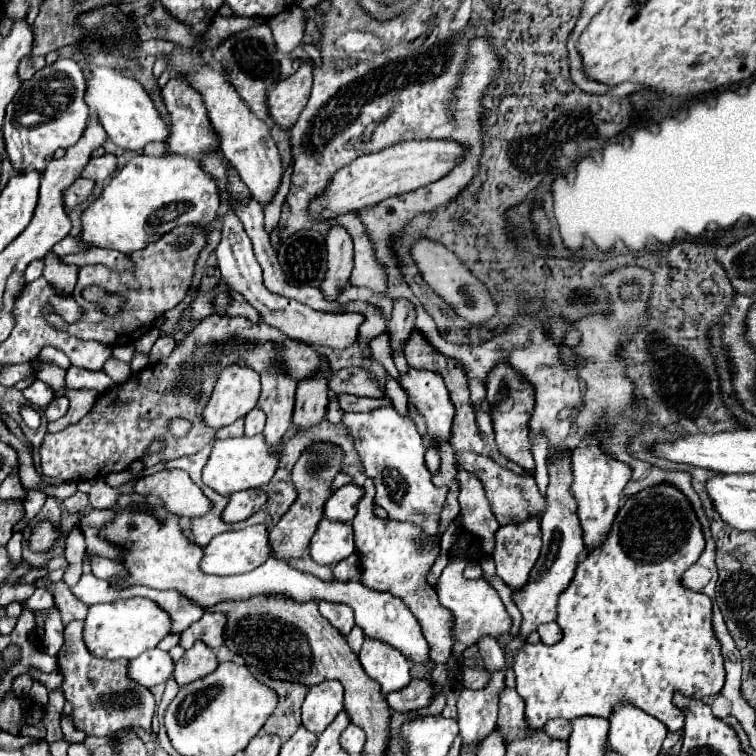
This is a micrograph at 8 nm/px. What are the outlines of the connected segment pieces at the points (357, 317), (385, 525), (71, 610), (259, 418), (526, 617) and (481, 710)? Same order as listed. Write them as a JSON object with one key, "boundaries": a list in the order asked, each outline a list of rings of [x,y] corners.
{"boundaries":[[[[226,209],[226,217],[224,217],[224,229],[222,229],[222,241],[216,249],[216,257],[218,257],[218,267],[220,273],[224,275],[224,279],[228,279],[228,283],[232,283],[232,291],[244,295],[244,299],[258,311],[260,319],[266,321],[268,325],[284,331],[286,335],[290,335],[292,339],[300,339],[306,341],[308,345],[326,345],[332,349],[346,349],[350,347],[356,337],[358,337],[358,327],[364,321],[362,313],[322,313],[322,311],[314,311],[308,305],[302,305],[294,299],[286,299],[282,295],[276,295],[272,291],[268,291],[262,283],[262,267],[258,265],[254,251],[252,251],[252,243],[240,223],[240,219],[236,217],[236,213],[232,209]]],[[[372,479],[362,485],[364,495],[358,501],[358,513],[352,519],[356,549],[364,567],[360,581],[376,591],[388,591],[394,597],[404,599],[404,603],[414,611],[422,625],[422,633],[432,647],[430,657],[438,663],[446,663],[452,653],[452,615],[448,609],[440,607],[436,591],[426,585],[426,577],[438,555],[440,545],[432,543],[416,523],[404,523],[394,519],[378,519],[374,515],[374,487]]],[[[64,581],[54,583],[54,585],[48,585],[48,591],[54,595],[54,601],[56,601],[58,607],[60,607],[60,615],[62,615],[62,625],[64,625],[64,627],[66,627],[70,621],[74,621],[74,619],[84,619],[88,607],[70,593],[70,589],[66,587]]],[[[254,407],[254,409],[244,417],[244,421],[246,421],[246,435],[252,437],[252,435],[258,435],[258,433],[264,431],[266,415],[264,415],[258,407]]],[[[564,455],[564,463],[560,463],[560,471],[556,475],[550,475],[550,485],[546,491],[546,511],[540,519],[542,527],[542,551],[536,561],[536,565],[530,571],[530,577],[526,585],[512,593],[512,601],[516,603],[518,611],[522,613],[522,637],[530,631],[536,631],[540,623],[556,621],[556,605],[558,595],[570,585],[576,573],[576,565],[580,559],[580,553],[584,551],[580,521],[576,515],[576,499],[570,491],[572,485],[572,469],[570,469],[570,457]]],[[[492,673],[492,681],[482,691],[464,691],[456,699],[460,715],[460,735],[464,741],[476,741],[488,735],[496,727],[498,695],[504,689],[504,673]]]]}

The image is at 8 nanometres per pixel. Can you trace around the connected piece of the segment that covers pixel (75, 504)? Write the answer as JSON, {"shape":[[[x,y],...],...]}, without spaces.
{"shape":[[[76,491],[72,497],[64,499],[64,505],[72,511],[72,513],[78,513],[78,511],[84,511],[88,507],[88,495],[86,493],[80,493]]]}

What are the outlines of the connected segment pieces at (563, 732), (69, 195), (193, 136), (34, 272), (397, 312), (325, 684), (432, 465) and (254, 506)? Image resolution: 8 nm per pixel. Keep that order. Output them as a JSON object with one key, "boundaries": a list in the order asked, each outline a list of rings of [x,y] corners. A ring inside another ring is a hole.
{"boundaries":[[[[552,719],[552,721],[546,723],[544,731],[550,737],[556,737],[556,739],[568,739],[570,737],[570,731],[572,731],[572,725],[566,719]]],[[[76,179],[76,183],[72,183],[66,191],[64,191],[64,205],[70,209],[78,203],[82,203],[84,199],[90,197],[90,191],[94,189],[94,181],[88,179]]],[[[172,77],[162,89],[162,101],[170,115],[170,135],[166,139],[164,155],[184,155],[196,159],[196,155],[218,151],[218,147],[216,147],[216,133],[208,123],[208,115],[204,111],[204,103],[200,103],[200,95],[196,95],[196,91],[192,91],[192,87],[186,85],[188,83],[184,83],[182,79]]],[[[34,260],[32,261],[24,273],[26,282],[32,282],[42,276],[42,271],[44,268],[44,260]]],[[[400,299],[400,303],[394,303],[392,319],[390,319],[390,325],[388,325],[392,355],[406,345],[406,341],[412,335],[412,331],[414,331],[414,311],[412,311],[412,303],[404,303],[404,299]]],[[[322,681],[308,689],[302,703],[302,725],[320,735],[342,711],[342,687],[336,681]]],[[[431,446],[425,453],[425,464],[431,474],[436,474],[440,467],[440,455],[436,446]]],[[[246,489],[246,491],[232,493],[226,509],[222,511],[222,519],[226,523],[244,521],[256,511],[260,511],[266,505],[266,501],[268,501],[268,493],[262,489]]]]}

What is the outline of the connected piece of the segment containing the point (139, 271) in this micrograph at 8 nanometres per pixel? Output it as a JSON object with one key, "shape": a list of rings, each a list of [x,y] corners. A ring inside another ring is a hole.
{"shape":[[[190,223],[190,225],[176,225],[172,231],[164,233],[160,239],[152,241],[148,247],[144,247],[144,249],[134,251],[134,253],[128,255],[130,261],[134,263],[134,269],[132,269],[132,271],[122,271],[122,273],[120,273],[120,271],[112,271],[112,269],[108,269],[108,267],[104,267],[104,265],[86,265],[86,267],[82,267],[80,273],[78,273],[78,283],[76,283],[76,289],[74,289],[72,297],[76,299],[78,305],[82,305],[82,311],[86,311],[90,317],[84,317],[84,315],[82,315],[82,319],[80,319],[78,323],[68,325],[68,323],[64,322],[63,319],[54,312],[52,305],[47,303],[43,311],[44,318],[55,329],[68,331],[70,335],[74,335],[74,337],[78,337],[78,339],[94,339],[94,341],[98,341],[98,343],[112,345],[112,347],[132,345],[132,341],[140,339],[144,333],[148,333],[148,331],[154,327],[154,319],[156,319],[158,315],[166,313],[168,309],[172,309],[174,305],[178,305],[178,303],[186,297],[188,287],[192,285],[192,277],[194,277],[194,263],[196,263],[200,251],[206,247],[206,241],[208,241],[208,239],[206,239],[206,231],[208,231],[206,225],[194,225],[194,223]],[[104,281],[110,283],[112,293],[118,293],[118,295],[122,295],[122,297],[126,299],[124,311],[122,311],[116,319],[108,319],[106,315],[102,315],[102,311],[100,311],[96,305],[84,303],[84,299],[80,297],[80,293],[82,293],[84,287],[88,287],[88,285],[100,285],[100,283],[104,283]]]}

